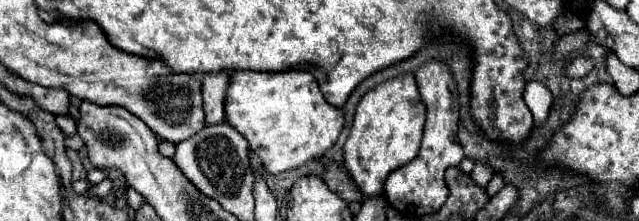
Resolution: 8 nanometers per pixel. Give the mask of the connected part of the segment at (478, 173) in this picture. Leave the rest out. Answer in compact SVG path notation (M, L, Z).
M476 162L474 164L474 170L472 170L472 180L478 184L478 186L486 186L490 180L492 180L492 168L488 164L482 164L482 162Z

